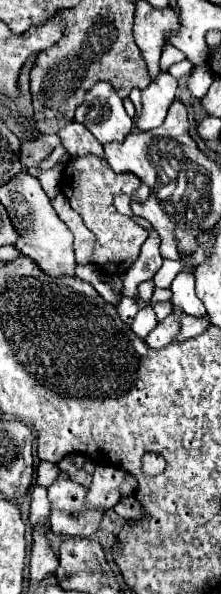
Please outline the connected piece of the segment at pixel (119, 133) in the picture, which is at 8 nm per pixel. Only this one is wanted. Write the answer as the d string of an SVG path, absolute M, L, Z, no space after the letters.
M97 83L75 113L75 121L85 125L99 143L123 141L131 129L133 119L125 113L123 101L109 83Z

